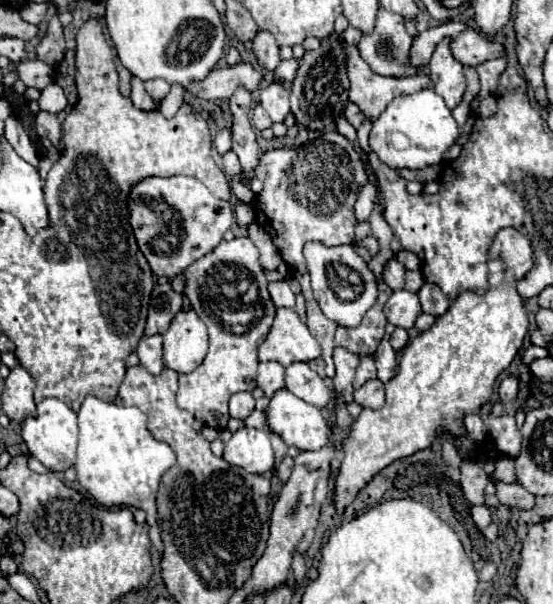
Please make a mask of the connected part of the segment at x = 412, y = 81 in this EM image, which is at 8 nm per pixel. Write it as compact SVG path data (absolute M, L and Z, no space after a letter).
M340 39L340 45L346 51L346 71L348 71L348 79L350 79L350 101L356 103L370 121L374 121L376 115L380 115L384 111L384 107L388 107L388 103L396 95L408 95L412 91L420 91L420 89L426 89L430 85L430 77L426 73L418 73L418 75L410 75L410 77L382 77L382 75L376 75L376 73L370 71L368 63L362 61L362 57L358 55L356 45L348 45L342 39Z

